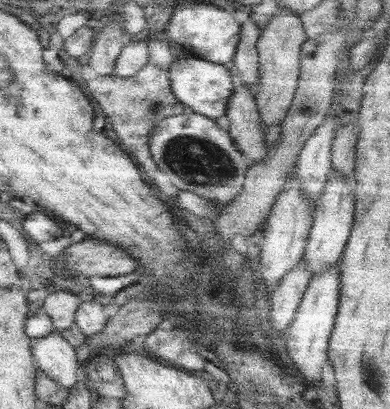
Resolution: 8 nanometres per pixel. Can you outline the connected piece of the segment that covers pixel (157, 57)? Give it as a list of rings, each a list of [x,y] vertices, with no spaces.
[[[146,35],[146,65],[132,77],[112,77],[102,75],[86,83],[86,93],[92,95],[92,101],[102,109],[106,121],[110,123],[112,131],[120,141],[120,149],[132,155],[132,161],[138,165],[142,179],[154,179],[158,165],[154,163],[150,149],[148,149],[148,133],[162,121],[172,115],[184,113],[184,105],[176,101],[170,91],[168,81],[168,67],[174,61],[170,55],[170,47],[166,41],[156,41]]]

